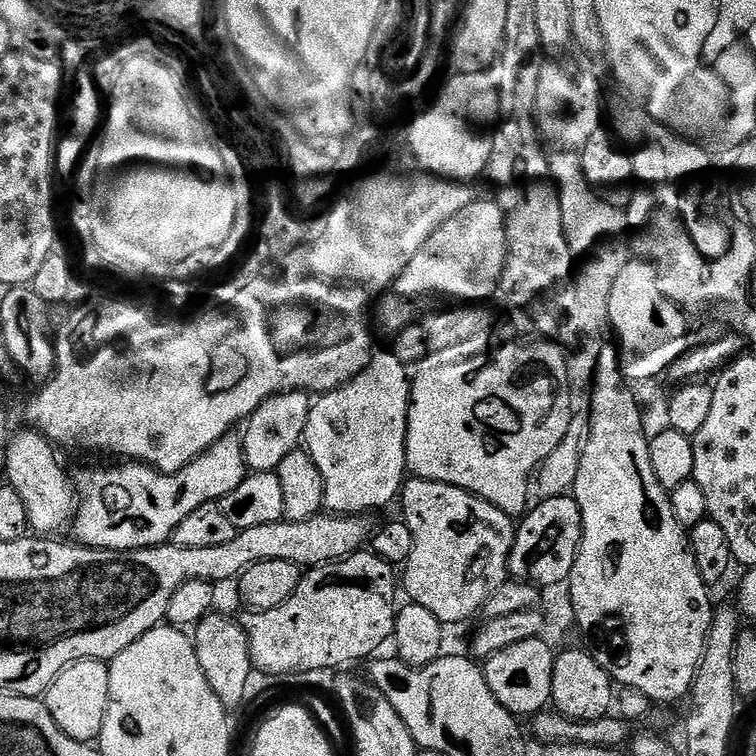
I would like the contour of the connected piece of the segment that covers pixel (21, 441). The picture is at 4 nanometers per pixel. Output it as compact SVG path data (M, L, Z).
M28 431L18 433L9 442L4 452L4 472L8 475L7 483L18 490L18 494L22 494L22 502L26 502L29 529L41 537L52 538L75 521L78 493L70 476L68 480L64 473L52 441L41 432Z

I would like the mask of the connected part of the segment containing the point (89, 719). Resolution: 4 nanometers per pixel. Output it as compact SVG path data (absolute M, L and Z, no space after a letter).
M73 660L69 668L58 674L42 699L50 710L50 718L58 722L65 734L75 740L96 742L100 739L102 722L106 718L110 678L108 664L102 660Z

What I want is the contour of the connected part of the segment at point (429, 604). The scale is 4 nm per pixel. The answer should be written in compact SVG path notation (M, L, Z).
M408 478L404 481L404 487L398 497L399 503L404 503L404 513L402 519L406 526L410 526L410 535L414 537L414 550L410 550L410 558L402 565L402 588L408 591L407 599L418 606L426 606L426 610L430 610L430 614L434 614L434 618L438 618L441 624L451 626L451 624L460 624L463 620L471 618L475 612L479 613L489 596L492 589L502 586L504 581L509 579L508 556L512 552L514 546L514 538L516 537L517 525L514 523L513 517L507 516L502 510L498 510L498 506L494 506L490 502L486 502L482 498L478 498L473 492L462 490L458 486L450 486L442 482L434 482L433 480L421 480L419 478Z

